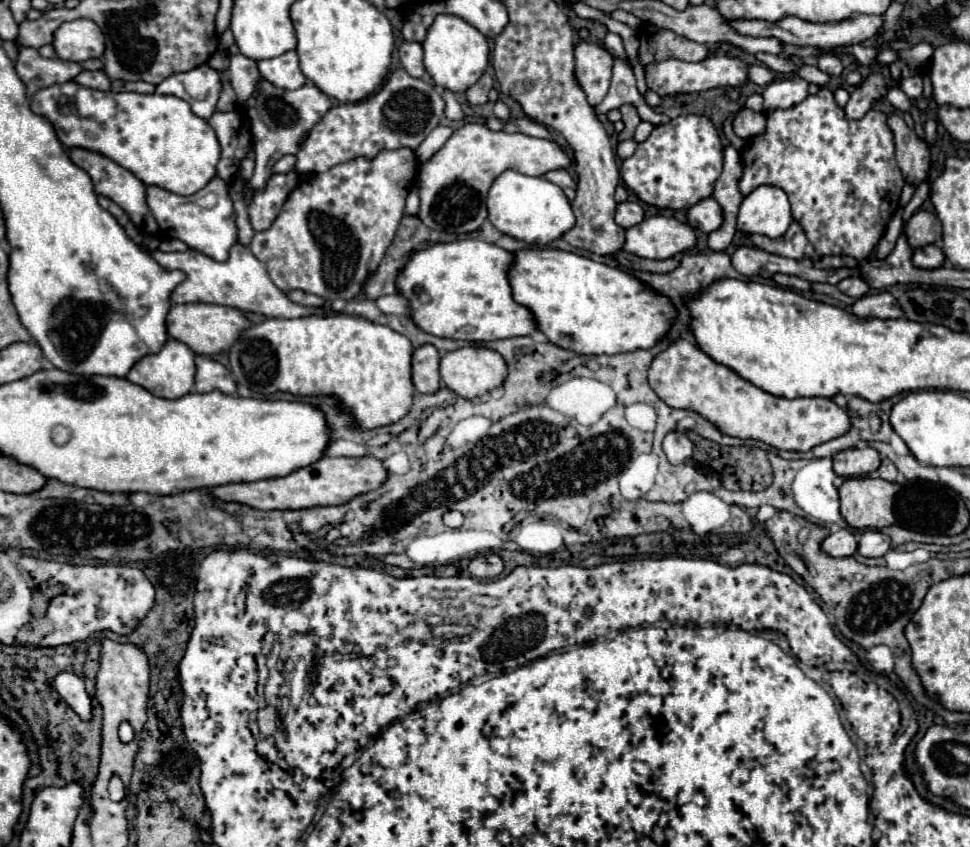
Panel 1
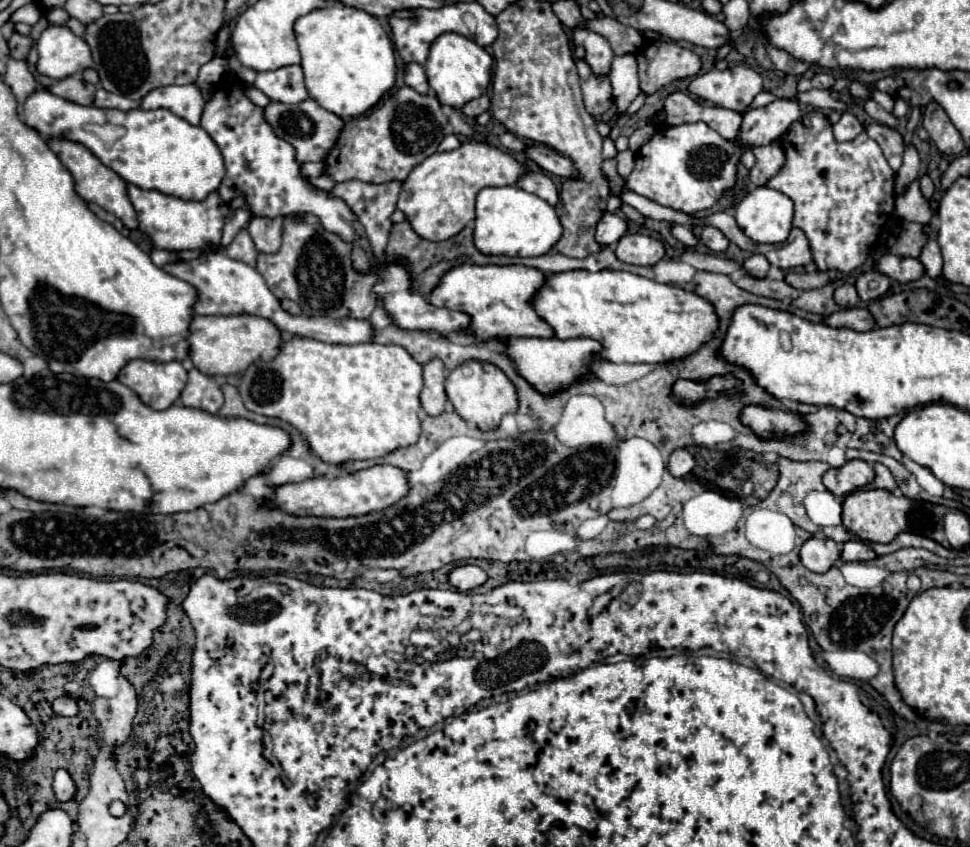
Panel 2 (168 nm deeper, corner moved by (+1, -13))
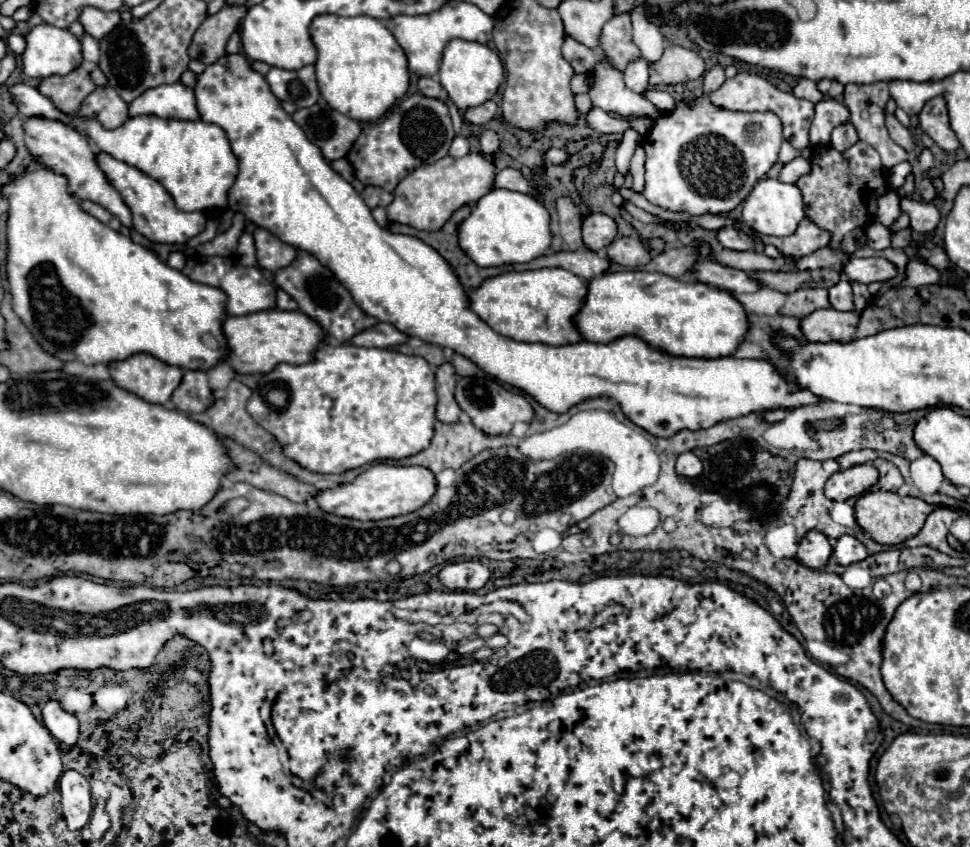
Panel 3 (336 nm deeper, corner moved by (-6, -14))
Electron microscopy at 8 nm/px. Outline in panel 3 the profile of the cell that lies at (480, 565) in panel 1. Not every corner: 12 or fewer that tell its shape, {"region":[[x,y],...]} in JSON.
{"region":[[480,561],[446,565],[438,577],[448,589],[478,591],[490,571]]}

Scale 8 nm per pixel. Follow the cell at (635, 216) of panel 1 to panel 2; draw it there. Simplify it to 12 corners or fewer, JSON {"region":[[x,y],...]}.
{"region":[[605,212],[595,228],[601,246],[627,234],[627,220]]}

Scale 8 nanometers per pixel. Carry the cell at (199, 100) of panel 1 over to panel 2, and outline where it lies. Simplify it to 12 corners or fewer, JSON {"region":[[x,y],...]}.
{"region":[[195,84],[161,86],[141,100],[143,110],[167,108],[199,124],[205,100]]}

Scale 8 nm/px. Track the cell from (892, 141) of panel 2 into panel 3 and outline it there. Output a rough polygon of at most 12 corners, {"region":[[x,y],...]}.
{"region":[[888,83],[846,85],[860,141],[886,167],[908,159],[884,125]]}

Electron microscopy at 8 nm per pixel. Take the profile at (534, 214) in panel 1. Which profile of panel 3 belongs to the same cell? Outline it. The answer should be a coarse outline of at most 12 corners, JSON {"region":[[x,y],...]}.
{"region":[[492,189],[460,225],[480,267],[528,263],[552,245],[550,213]]}

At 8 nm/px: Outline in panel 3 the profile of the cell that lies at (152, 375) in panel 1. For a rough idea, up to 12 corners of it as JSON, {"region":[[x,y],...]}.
{"region":[[152,355],[110,367],[112,379],[156,405],[170,401],[182,369]]}

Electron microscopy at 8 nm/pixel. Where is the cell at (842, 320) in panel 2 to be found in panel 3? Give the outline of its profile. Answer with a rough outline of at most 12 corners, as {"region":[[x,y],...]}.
{"region":[[818,309],[802,319],[808,341],[848,341],[858,311]]}

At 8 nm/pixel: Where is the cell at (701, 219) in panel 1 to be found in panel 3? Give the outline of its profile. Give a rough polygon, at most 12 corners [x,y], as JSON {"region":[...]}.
{"region":[[736,227],[718,231],[722,247],[732,251],[754,249],[752,237]]}

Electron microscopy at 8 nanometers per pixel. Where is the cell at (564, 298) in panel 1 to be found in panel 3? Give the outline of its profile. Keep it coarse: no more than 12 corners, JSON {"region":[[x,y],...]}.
{"region":[[648,271],[590,279],[584,341],[732,355],[748,331],[728,291]]}

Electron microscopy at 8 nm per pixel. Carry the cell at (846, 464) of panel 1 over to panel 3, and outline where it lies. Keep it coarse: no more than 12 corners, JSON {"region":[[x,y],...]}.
{"region":[[874,465],[836,471],[824,487],[832,501],[860,497],[878,481]]}

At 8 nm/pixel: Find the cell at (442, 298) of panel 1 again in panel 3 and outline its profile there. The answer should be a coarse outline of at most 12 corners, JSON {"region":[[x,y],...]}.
{"region":[[561,268],[504,273],[470,309],[516,341],[578,343],[586,281]]}

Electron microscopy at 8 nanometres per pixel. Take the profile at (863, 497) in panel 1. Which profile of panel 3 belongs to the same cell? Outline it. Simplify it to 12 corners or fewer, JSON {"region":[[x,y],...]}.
{"region":[[868,491],[856,521],[876,543],[916,535],[936,507],[890,491]]}

